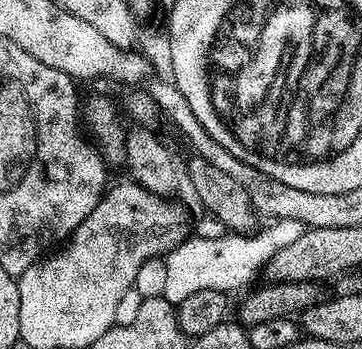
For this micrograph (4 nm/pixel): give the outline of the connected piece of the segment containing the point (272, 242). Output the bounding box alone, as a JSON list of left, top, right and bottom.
[161,220,305,305]

